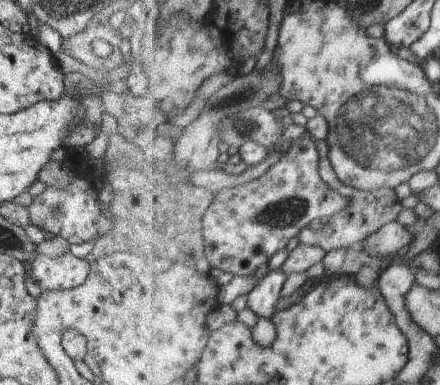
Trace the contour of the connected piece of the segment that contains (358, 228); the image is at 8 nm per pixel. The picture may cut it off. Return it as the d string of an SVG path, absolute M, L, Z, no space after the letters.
M328 156L320 160L320 176L330 188L336 189L349 197L350 204L343 211L343 215L334 218L324 217L311 222L310 226L303 228L302 234L299 236L300 243L321 246L326 252L334 249L358 247L368 237L377 233L384 225L392 221L398 221L404 210L403 204L397 198L394 189L384 187L383 189L370 192L359 191L358 189L349 190L349 187L337 177Z

